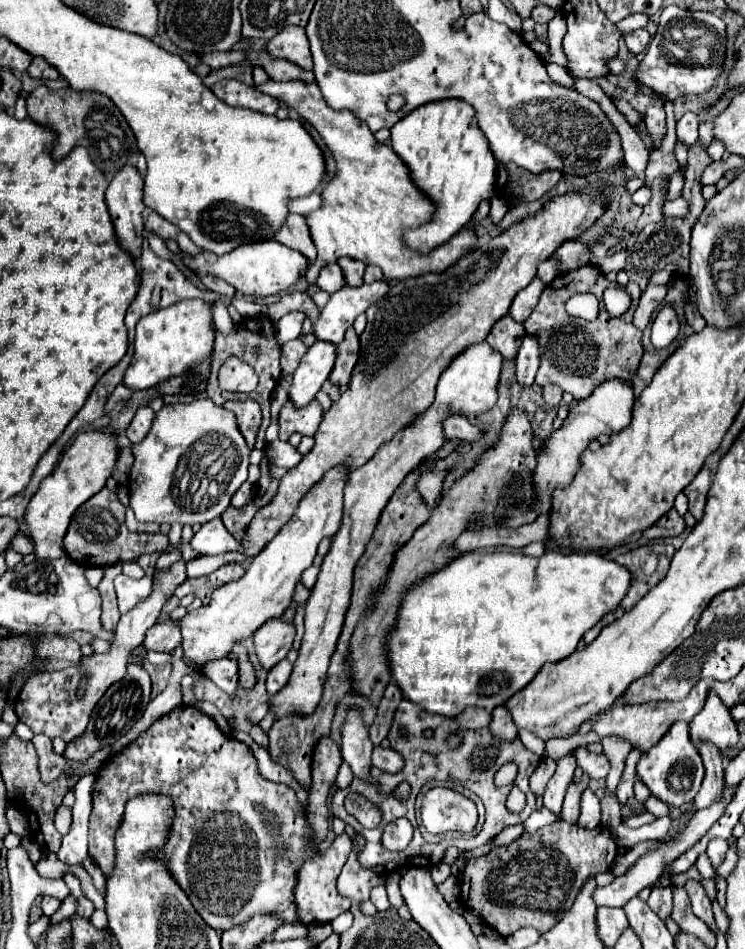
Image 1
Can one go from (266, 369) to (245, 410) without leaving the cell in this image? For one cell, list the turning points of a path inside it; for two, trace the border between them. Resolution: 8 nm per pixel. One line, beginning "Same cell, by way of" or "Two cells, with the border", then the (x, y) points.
Two cells, with the border (223, 406), (227, 401), (230, 400), (253, 400), (254, 402), (257, 402), (260, 405), (262, 411), (262, 423), (259, 427), (254, 447)

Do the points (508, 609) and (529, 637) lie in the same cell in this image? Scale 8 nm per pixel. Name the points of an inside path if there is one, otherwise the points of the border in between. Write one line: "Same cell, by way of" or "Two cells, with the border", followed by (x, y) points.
Same cell, by way of (516, 623)

